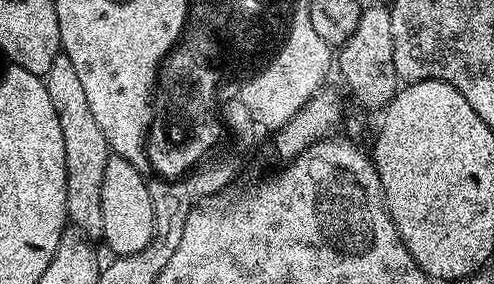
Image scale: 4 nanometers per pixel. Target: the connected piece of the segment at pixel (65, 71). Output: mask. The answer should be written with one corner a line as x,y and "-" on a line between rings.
63,54
54,58
54,66
43,76
50,102
54,102
54,114
58,114
58,126
62,126
62,142
66,146
66,210
68,224
96,242
103,237
102,230
102,174
106,174
106,162
110,155
106,134
102,134
94,113
86,102
86,93
70,58

